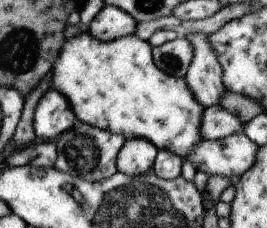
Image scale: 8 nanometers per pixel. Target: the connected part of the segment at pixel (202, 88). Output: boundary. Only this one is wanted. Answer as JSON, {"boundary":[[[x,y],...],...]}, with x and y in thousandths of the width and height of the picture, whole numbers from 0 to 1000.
{"boundary":[[[704,145],[693,167],[723,206],[723,254],[689,325],[693,360],[745,456],[764,469],[813,461],[839,377],[794,193],[760,145]]]}

